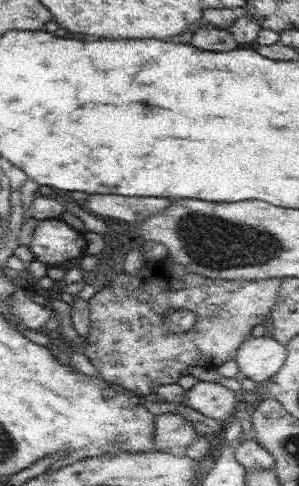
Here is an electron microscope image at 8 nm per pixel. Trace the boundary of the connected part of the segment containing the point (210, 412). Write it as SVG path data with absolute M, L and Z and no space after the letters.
M196 381L196 385L187 392L189 407L217 421L230 419L239 406L235 391L219 382Z

